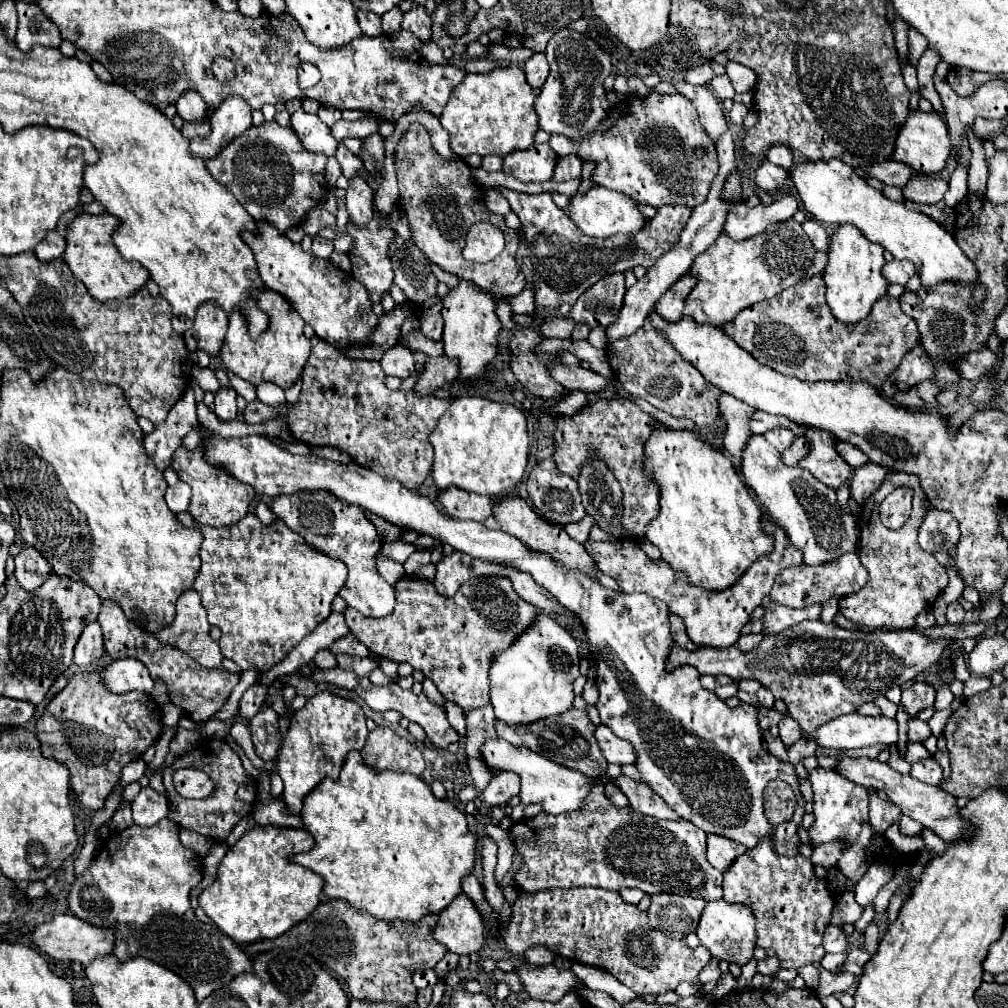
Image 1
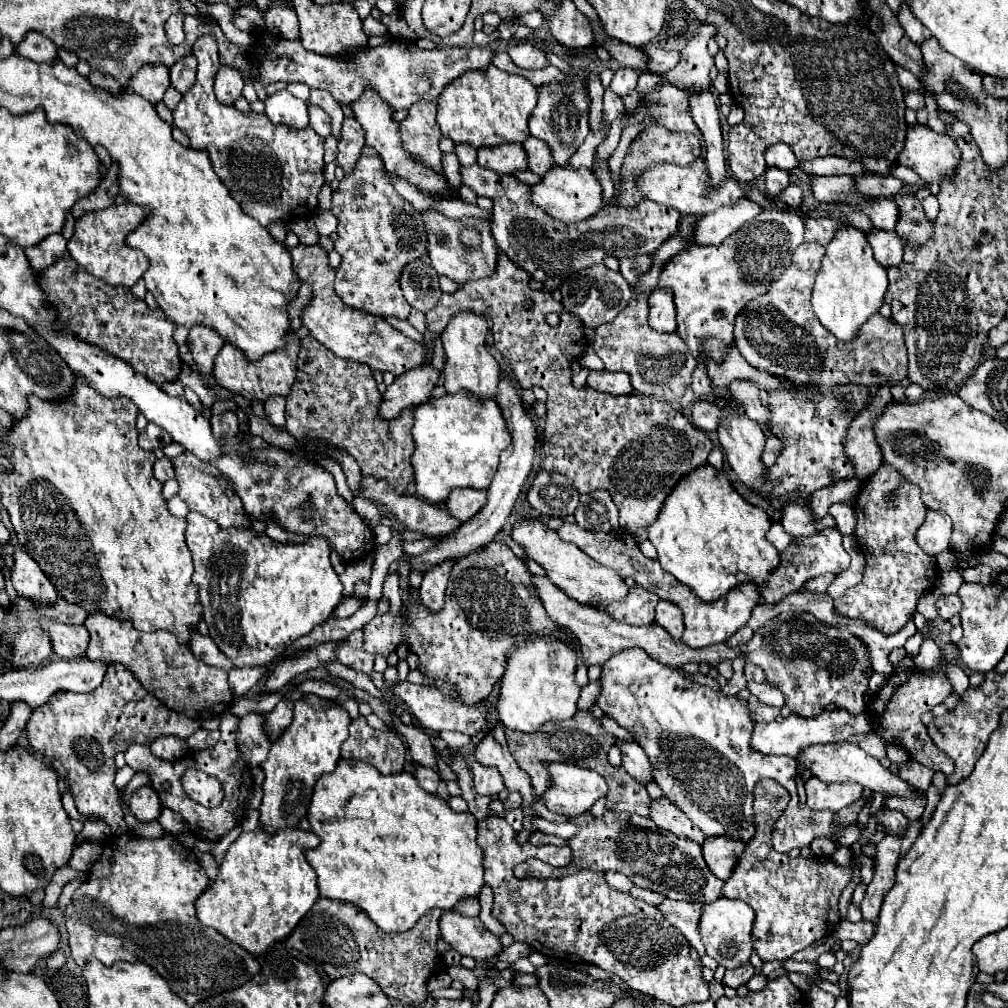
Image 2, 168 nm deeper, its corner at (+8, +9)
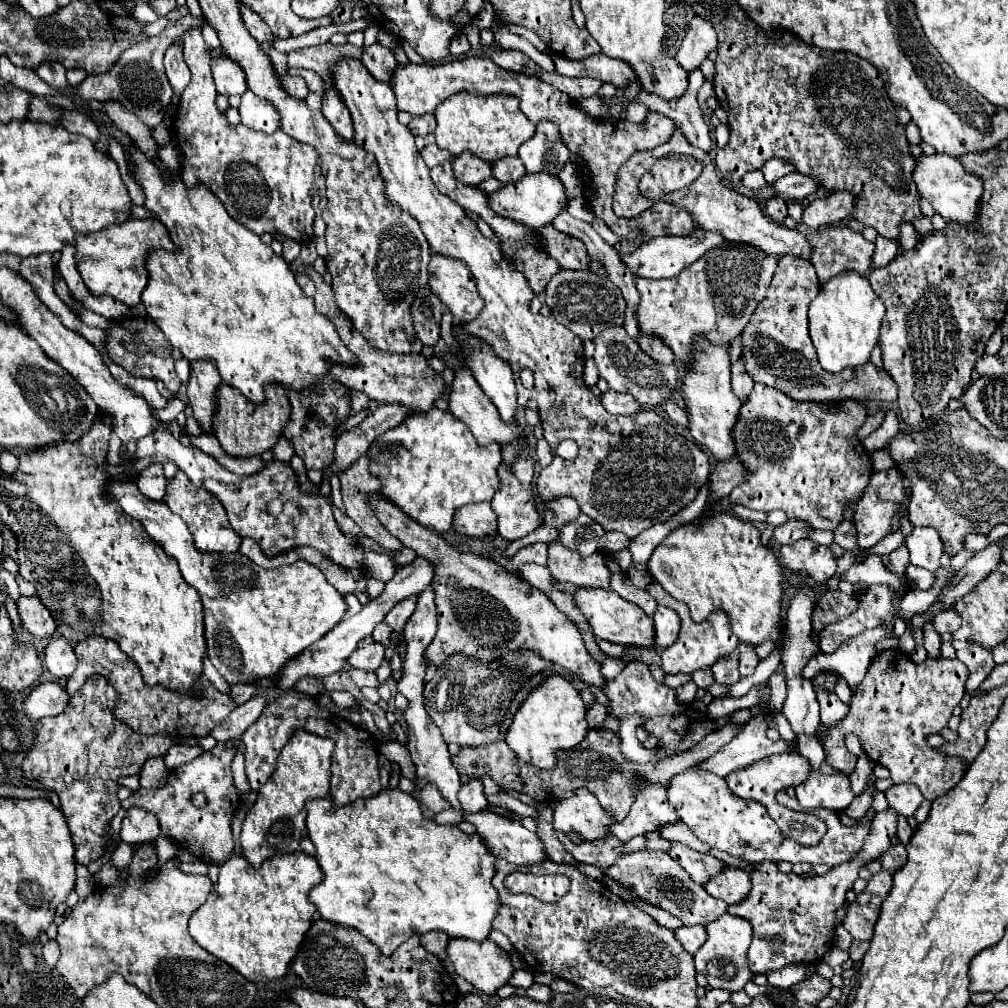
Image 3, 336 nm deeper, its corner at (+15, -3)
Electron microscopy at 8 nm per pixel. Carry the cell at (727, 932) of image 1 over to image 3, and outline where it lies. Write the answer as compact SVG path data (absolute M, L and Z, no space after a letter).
M725 913L711 925L707 925L707 941L705 945L695 953L695 967L697 973L707 975L707 981L711 987L725 989L725 991L741 991L745 983L753 977L749 965L747 965L747 949L751 945L751 925L749 921L741 917L733 917Z

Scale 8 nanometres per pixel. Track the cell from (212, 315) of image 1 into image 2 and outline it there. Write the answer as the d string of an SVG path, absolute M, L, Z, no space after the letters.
M194 325L188 335L188 347L200 373L208 375L214 365L214 357L224 347L224 339L206 325Z

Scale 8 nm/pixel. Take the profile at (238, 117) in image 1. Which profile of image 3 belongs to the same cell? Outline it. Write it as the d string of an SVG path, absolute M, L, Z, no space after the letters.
M215 57L211 59L211 71L215 79L215 87L221 95L241 95L247 91L245 75L241 73L241 67L237 67L231 59L227 57Z

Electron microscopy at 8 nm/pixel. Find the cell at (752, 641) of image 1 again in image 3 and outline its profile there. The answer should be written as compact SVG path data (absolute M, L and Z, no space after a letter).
M737 649L733 653L729 653L729 657L721 657L711 667L715 683L719 683L719 685L733 685L733 683L737 683L741 679L741 675L737 671L737 665L739 665L739 651Z

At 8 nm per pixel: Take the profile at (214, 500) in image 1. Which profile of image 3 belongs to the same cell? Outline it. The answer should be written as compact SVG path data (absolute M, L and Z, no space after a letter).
M180 469L175 477L168 481L165 491L165 503L173 513L177 513L189 527L193 535L193 545L201 553L233 553L239 549L243 537L233 531L227 521L227 513L217 497L213 497L203 487L196 487Z

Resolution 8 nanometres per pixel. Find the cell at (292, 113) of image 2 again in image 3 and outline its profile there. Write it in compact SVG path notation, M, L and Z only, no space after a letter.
M249 89L241 95L239 117L241 117L241 123L245 127L251 127L251 129L263 131L263 133L277 131L279 121L281 121L281 117L275 111L275 107L269 105L269 101L259 99L257 95L253 95Z

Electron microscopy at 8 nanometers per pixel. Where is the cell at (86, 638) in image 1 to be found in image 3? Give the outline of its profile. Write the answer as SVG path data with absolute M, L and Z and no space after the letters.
M51 637L45 647L45 663L55 679L67 679L77 667L77 657L71 643L63 637Z

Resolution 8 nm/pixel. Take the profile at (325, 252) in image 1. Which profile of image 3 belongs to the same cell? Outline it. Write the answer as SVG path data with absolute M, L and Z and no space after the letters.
M285 239L283 241L283 259L287 263L291 263L299 255L299 251L301 251L301 245L297 241L293 241L293 239Z

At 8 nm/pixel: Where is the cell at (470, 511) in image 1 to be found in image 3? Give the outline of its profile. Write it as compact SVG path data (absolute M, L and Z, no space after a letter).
M471 503L455 513L453 529L467 537L493 537L497 535L497 515L491 503Z

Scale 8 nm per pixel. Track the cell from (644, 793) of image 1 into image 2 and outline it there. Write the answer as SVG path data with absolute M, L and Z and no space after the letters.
M660 797L660 799L652 799L652 805L650 807L650 819L660 827L660 829L666 829L666 831L672 831L676 835L684 835L684 837L690 837L698 843L704 841L704 833L692 825L692 821L676 807L672 805L668 799Z

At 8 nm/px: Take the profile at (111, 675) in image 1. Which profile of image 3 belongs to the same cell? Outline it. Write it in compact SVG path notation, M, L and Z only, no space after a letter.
M41 683L37 685L27 701L25 701L25 715L31 719L41 717L57 717L69 703L69 695L61 683Z

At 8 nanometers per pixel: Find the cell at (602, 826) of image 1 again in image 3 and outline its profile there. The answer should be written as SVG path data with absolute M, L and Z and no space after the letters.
M637 851L631 855L623 855L609 871L607 877L623 883L627 889L637 893L641 899L653 903L655 907L661 907L681 919L685 925L709 925L717 917L727 913L727 903L717 901L711 897L701 885L695 885L685 869L673 861L667 853L663 851Z

